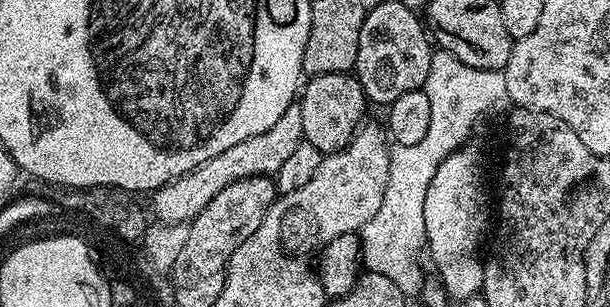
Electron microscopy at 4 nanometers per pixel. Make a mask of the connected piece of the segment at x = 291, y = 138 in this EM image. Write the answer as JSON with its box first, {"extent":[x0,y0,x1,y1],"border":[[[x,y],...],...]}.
{"extent":[150,103,301,224],"border":[[[294,103],[289,106],[289,110],[285,110],[285,114],[281,114],[281,118],[277,118],[277,122],[273,122],[273,126],[269,126],[269,130],[265,130],[265,134],[245,138],[245,142],[237,142],[237,146],[217,154],[217,158],[209,158],[209,162],[156,188],[150,197],[151,208],[155,211],[154,219],[164,224],[187,224],[197,214],[201,214],[201,210],[205,210],[205,206],[209,206],[209,202],[213,202],[213,198],[225,190],[225,186],[250,176],[274,177],[301,141],[301,110],[298,103]]]}

